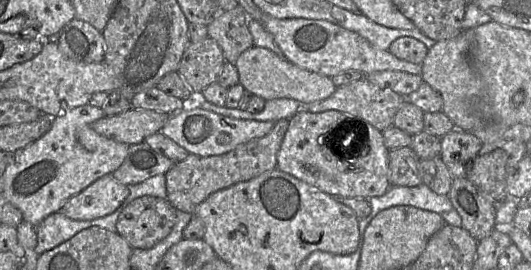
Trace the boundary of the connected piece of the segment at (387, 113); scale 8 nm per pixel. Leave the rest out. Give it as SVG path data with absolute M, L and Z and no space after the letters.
M366 77L358 81L337 87L334 93L321 101L304 104L302 110L320 113L336 110L350 114L362 122L368 122L373 127L383 132L394 123L395 115L406 98L391 89L378 87L369 82Z

